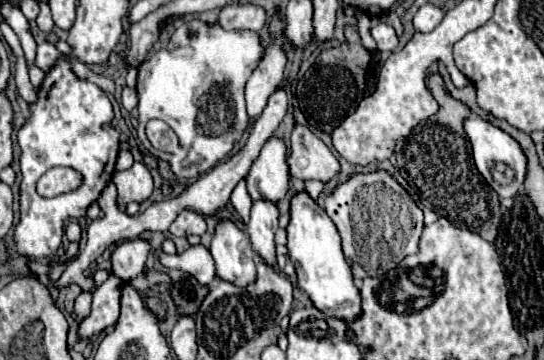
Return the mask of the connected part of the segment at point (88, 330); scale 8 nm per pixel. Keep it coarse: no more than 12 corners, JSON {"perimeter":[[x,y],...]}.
{"perimeter":[[111,273],[95,289],[79,337],[115,325],[125,283]]}

